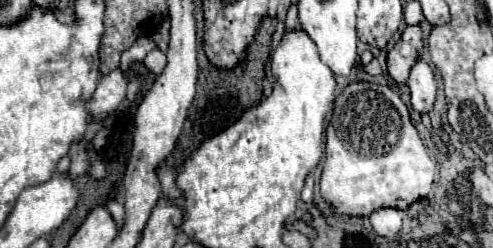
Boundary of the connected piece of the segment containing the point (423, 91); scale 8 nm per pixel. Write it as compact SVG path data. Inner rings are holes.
M417 60L411 68L411 76L407 80L411 92L411 106L419 114L427 114L435 102L435 78L431 66L423 60Z

